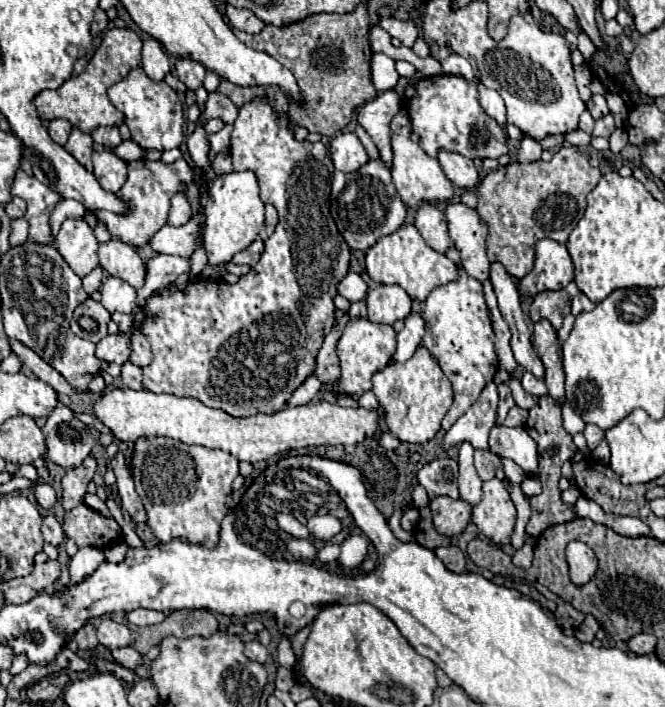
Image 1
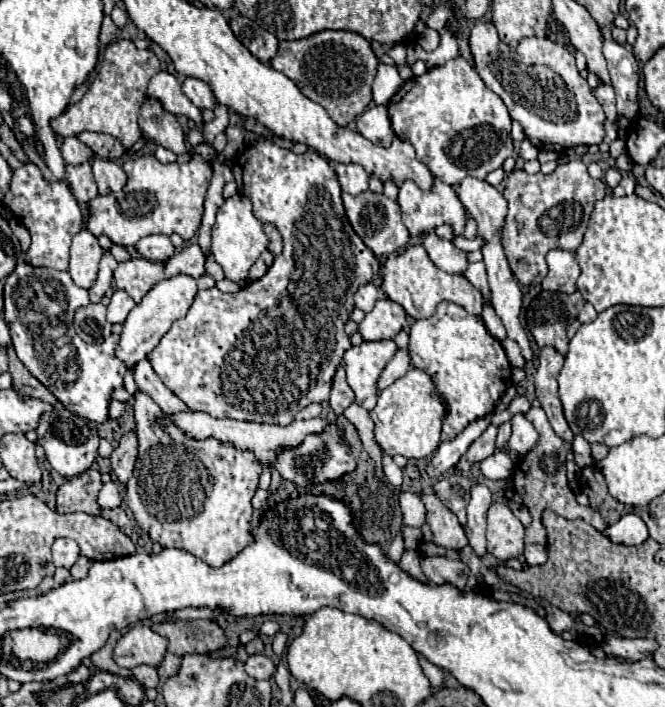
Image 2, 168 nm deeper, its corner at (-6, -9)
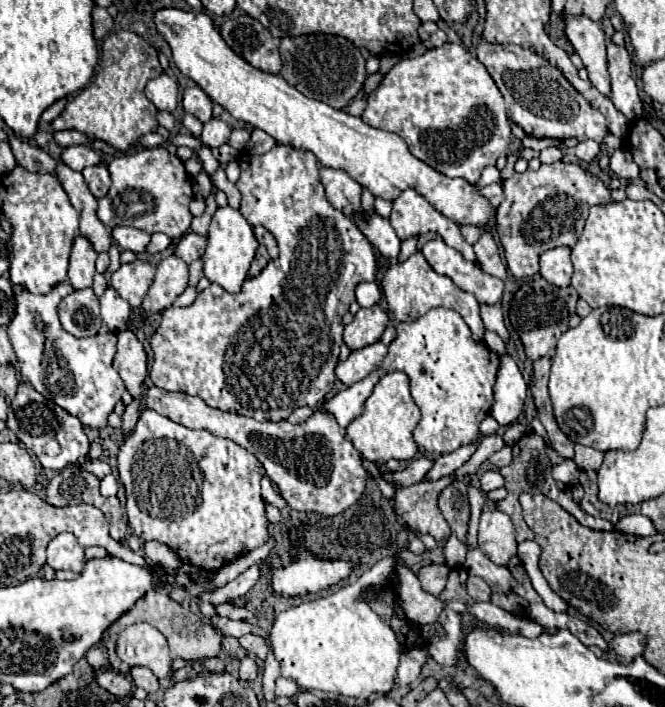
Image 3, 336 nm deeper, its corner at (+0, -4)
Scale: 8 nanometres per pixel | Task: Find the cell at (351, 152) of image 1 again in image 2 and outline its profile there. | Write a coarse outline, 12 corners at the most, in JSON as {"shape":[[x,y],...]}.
{"shape":[[358,164],[332,168],[342,192],[358,196],[368,190],[368,174]]}

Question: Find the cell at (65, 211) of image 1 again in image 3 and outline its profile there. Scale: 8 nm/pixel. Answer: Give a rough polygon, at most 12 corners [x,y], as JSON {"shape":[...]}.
{"shape":[[166,147],[107,165],[98,217],[180,239],[192,177]]}

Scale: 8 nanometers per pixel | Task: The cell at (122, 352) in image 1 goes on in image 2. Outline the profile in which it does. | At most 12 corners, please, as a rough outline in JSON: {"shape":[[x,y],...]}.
{"shape":[[160,280],[128,314],[118,358],[134,366],[186,316],[196,280]]}

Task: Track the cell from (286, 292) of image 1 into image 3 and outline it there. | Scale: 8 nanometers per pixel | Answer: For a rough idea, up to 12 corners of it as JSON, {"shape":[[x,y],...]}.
{"shape":[[244,153],[280,255],[168,307],[150,379],[284,421],[334,387],[376,255],[314,153]]}

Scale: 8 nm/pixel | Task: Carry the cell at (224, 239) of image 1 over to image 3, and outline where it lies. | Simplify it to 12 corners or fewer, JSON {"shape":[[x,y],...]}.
{"shape":[[218,207],[204,275],[238,293],[258,241],[244,215]]}

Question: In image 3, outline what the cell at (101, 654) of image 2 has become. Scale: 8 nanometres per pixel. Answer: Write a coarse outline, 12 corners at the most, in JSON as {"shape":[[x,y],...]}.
{"shape":[[166,589],[150,591],[104,633],[114,671],[124,627],[147,622],[164,631],[172,659],[220,653],[222,633],[208,617],[176,603]]}

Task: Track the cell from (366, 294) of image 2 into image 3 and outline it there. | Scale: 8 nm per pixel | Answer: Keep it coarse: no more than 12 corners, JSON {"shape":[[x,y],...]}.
{"shape":[[360,283],[356,301],[360,307],[372,307],[380,301],[378,283]]}

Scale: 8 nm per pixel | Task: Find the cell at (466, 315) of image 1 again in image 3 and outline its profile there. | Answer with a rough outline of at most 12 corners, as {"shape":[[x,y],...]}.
{"shape":[[460,313],[398,323],[404,371],[426,453],[480,437],[500,357]]}

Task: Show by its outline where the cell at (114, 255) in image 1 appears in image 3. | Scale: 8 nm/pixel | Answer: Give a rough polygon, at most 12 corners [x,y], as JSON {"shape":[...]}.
{"shape":[[138,257],[110,277],[136,317],[156,267]]}

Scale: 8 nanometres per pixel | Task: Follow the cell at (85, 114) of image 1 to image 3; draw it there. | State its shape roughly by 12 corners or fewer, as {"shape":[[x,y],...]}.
{"shape":[[132,31],[52,121],[128,151],[156,129],[158,53]]}

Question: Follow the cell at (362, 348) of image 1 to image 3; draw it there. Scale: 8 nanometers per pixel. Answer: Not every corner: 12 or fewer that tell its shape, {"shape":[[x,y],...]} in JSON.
{"shape":[[382,341],[350,353],[336,367],[336,377],[354,385],[382,365]]}

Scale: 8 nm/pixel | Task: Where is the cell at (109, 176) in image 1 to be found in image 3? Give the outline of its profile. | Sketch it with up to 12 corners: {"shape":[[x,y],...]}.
{"shape":[[104,161],[82,171],[94,197],[108,193],[112,179]]}

